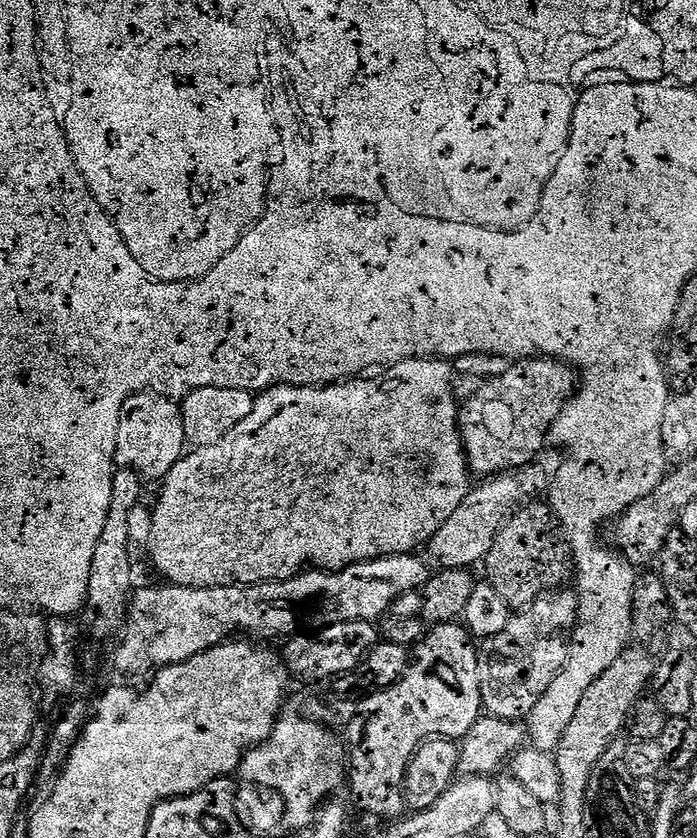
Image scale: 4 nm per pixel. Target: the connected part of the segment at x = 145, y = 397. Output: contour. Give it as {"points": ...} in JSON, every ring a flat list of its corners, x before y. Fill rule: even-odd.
{"points":[[145,390,124,401,124,413,118,426,116,467,121,468,172,468,186,454,190,441,184,425,184,410,176,400,160,404,160,395]]}

